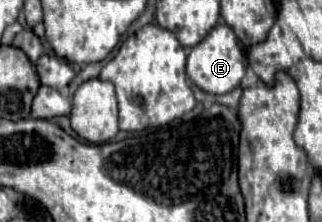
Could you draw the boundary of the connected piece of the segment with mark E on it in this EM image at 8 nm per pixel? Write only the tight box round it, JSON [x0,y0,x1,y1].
[187,23,247,95]

